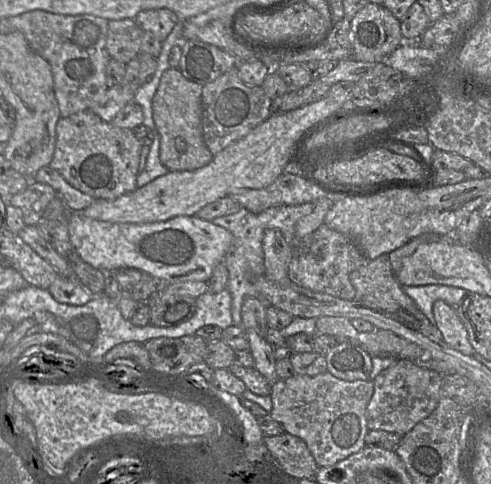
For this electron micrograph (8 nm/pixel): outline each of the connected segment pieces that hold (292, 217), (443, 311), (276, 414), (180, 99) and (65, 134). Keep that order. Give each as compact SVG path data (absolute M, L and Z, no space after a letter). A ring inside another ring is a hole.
M309 202L296 206L275 206L264 210L259 214L254 214L245 208L241 208L235 214L221 216L211 220L212 223L227 229L233 235L233 244L225 255L225 265L228 270L229 280L227 289L230 291L231 314L234 326L242 326L241 309L246 297L260 297L254 285L254 279L265 275L265 262L263 252L263 237L268 229L276 228L281 231L287 243L296 247L298 240L295 233L297 222L304 216L311 214L316 204Z
M442 300L434 302L432 307L436 327L443 341L464 355L474 356L475 350L468 339L468 333L455 309Z
M328 371L315 376L296 374L272 383L269 415L281 424L284 432L306 443L318 467L332 466L365 446L366 407L373 392L371 380L344 381Z
M169 68L161 76L152 99L153 120L160 137L160 161L169 171L191 171L213 159L202 132L202 87L185 78L179 68Z
M84 110L58 120L55 151L48 166L58 171L72 187L95 199L116 199L137 188L142 146L133 130L119 128Z

